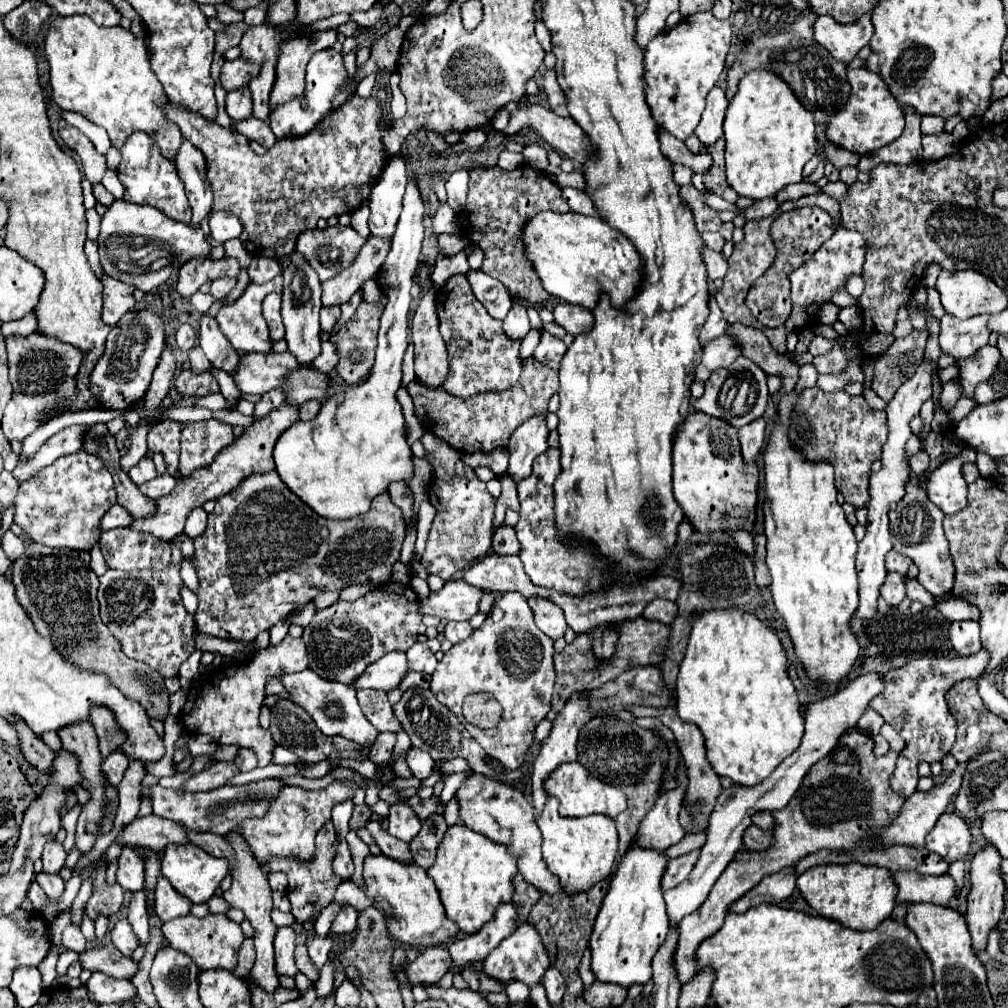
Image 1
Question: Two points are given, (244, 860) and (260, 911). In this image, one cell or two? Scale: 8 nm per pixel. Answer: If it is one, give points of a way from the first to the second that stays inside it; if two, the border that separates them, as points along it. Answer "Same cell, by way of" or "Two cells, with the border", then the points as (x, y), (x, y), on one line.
Same cell, by way of (248, 907), (258, 914)

